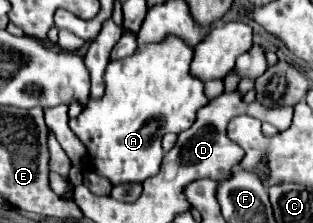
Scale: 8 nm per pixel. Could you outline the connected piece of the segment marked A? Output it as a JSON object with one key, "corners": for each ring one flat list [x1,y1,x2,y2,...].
{"corners":[[166,36,156,44,142,44,132,56,128,56,128,60,112,60,108,64,106,94,102,96,102,100,90,100,90,104,78,114,78,118,70,118,72,132,88,148,90,164,112,184,144,182,148,176,154,176,164,156,160,146,162,136,166,132,178,134,182,130,188,130,196,120,196,112,210,102,204,94,204,82,190,74,192,56,194,48,176,36]]}

